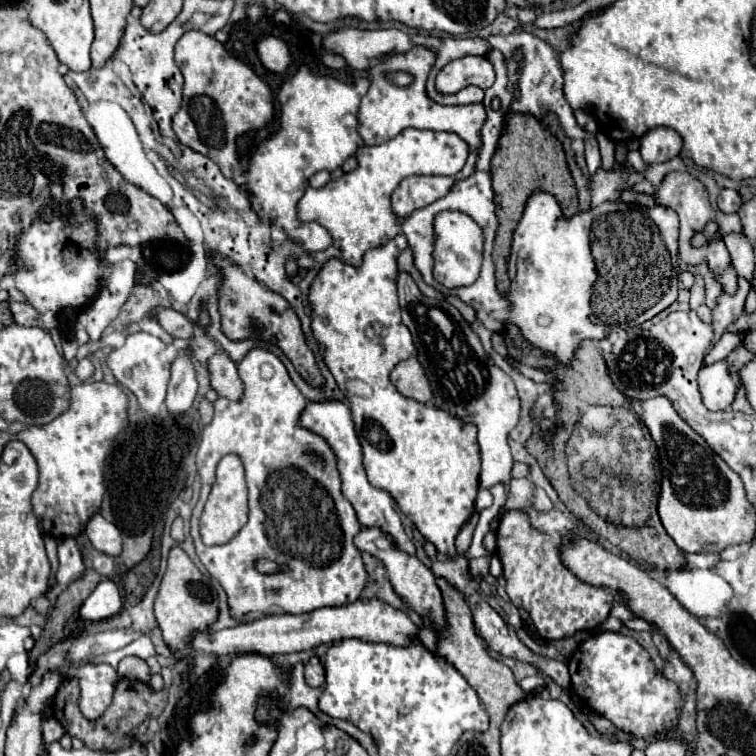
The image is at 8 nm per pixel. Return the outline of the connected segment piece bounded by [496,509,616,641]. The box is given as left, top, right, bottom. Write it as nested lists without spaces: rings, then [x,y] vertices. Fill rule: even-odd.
[[[508,511],[496,531],[496,551],[500,557],[500,531],[502,531],[502,569],[506,579],[506,593],[516,607],[524,607],[538,629],[538,633],[548,639],[572,637],[576,631],[598,629],[612,605],[616,593],[608,593],[604,587],[594,587],[580,581],[568,567],[564,567],[560,551],[566,539],[560,535],[548,535],[532,527],[526,511]],[[502,527],[502,529],[500,529]]]

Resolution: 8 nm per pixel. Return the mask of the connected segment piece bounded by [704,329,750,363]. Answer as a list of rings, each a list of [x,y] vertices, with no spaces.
[[[738,329],[738,331],[728,331],[722,335],[722,339],[714,345],[714,349],[710,351],[710,355],[704,359],[704,363],[714,363],[718,359],[724,359],[728,357],[730,351],[738,349],[738,347],[744,347],[744,341],[746,341],[746,335],[750,333],[750,329]]]

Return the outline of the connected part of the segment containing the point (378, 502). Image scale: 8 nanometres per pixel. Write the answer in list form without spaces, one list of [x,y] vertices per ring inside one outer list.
[[[338,399],[308,401],[304,411],[300,413],[298,425],[316,433],[316,435],[320,435],[320,437],[324,437],[328,441],[328,445],[332,447],[332,451],[336,455],[336,461],[338,461],[338,471],[340,471],[340,477],[342,477],[342,493],[352,503],[352,507],[356,509],[356,515],[358,515],[358,521],[362,523],[362,527],[376,525],[376,527],[384,529],[384,533],[388,533],[400,549],[414,555],[416,549],[402,529],[402,523],[400,523],[400,517],[394,509],[392,497],[386,491],[372,487],[366,479],[366,471],[362,467],[362,449],[360,449],[360,441],[358,441],[356,431],[354,431],[354,423],[352,423],[348,405],[344,401],[338,401]]]

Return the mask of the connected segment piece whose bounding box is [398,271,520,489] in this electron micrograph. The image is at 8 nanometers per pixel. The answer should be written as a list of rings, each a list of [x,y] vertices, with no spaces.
[[[400,271],[398,275],[398,295],[402,321],[414,337],[420,363],[424,365],[432,385],[434,405],[448,409],[478,427],[478,445],[482,455],[480,487],[490,489],[496,483],[508,483],[510,469],[514,465],[508,447],[508,433],[520,419],[520,401],[512,379],[502,369],[492,365],[478,335],[462,319],[458,309],[446,301],[428,301],[406,271]]]

